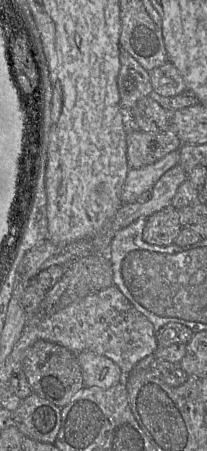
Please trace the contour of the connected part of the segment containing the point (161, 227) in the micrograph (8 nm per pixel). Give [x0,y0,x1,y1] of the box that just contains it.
[143,206,182,247]

